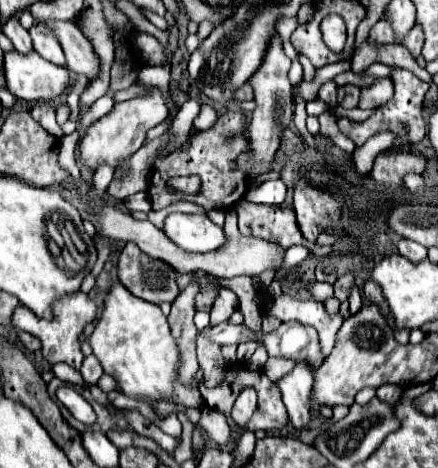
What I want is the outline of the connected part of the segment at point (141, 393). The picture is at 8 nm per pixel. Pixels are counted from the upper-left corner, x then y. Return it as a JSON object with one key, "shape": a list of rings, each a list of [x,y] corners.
{"shape":[[[113,282],[105,294],[105,306],[101,318],[95,320],[89,344],[103,370],[117,380],[123,394],[147,404],[171,396],[173,382],[177,378],[179,350],[169,332],[167,318],[157,304],[145,302],[129,294],[121,282]]]}

